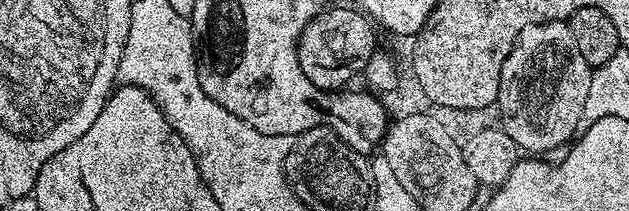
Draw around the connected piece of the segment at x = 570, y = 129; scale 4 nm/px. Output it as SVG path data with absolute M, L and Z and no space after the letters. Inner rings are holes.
M564 21L540 22L523 28L507 60L503 60L503 72L499 76L499 96L495 110L501 113L500 129L505 130L511 140L515 140L518 151L528 152L533 156L544 155L545 151L569 142L581 126L583 104L587 104L587 92L593 89L592 75L593 70L587 60L583 60L579 44L575 44L575 36L571 36Z

